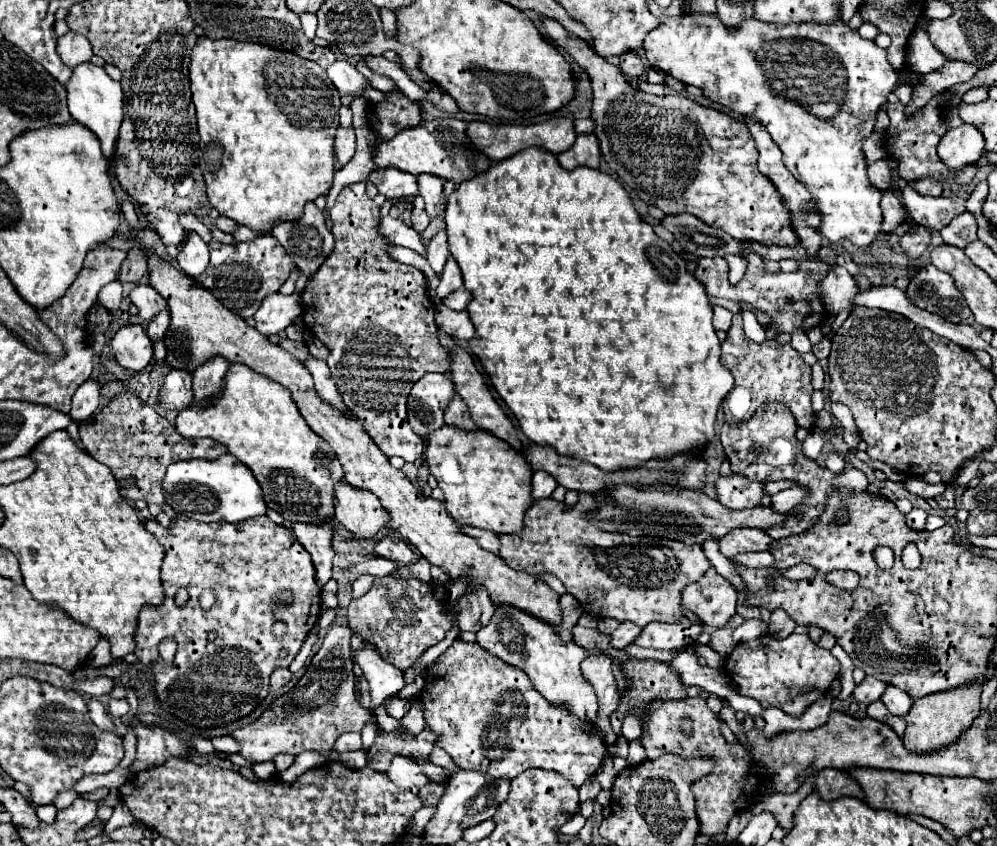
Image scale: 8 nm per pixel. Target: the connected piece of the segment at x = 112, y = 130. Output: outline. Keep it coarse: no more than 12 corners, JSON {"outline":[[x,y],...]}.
{"outline":[[91,61],[67,81],[71,117],[113,155],[121,83]]}

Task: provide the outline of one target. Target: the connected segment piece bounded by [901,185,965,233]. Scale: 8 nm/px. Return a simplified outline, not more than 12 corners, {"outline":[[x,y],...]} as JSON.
{"outline":[[901,189],[915,225],[941,231],[965,211],[965,199]]}

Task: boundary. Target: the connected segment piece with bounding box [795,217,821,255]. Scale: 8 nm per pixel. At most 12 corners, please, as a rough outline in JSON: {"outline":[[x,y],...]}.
{"outline":[[805,217],[795,219],[795,229],[809,255],[821,247],[819,231],[807,227]]}

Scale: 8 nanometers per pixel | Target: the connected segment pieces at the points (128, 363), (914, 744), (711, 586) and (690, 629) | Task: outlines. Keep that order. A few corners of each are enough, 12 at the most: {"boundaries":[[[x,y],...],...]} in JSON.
{"boundaries":[[[127,325],[111,339],[115,361],[143,371],[153,341],[141,325]],[[979,681],[913,701],[907,751],[959,739],[979,715]],[[709,567],[685,587],[683,607],[719,629],[735,615],[737,591]],[[689,619],[649,623],[635,643],[653,649],[685,649],[703,625]]]}

